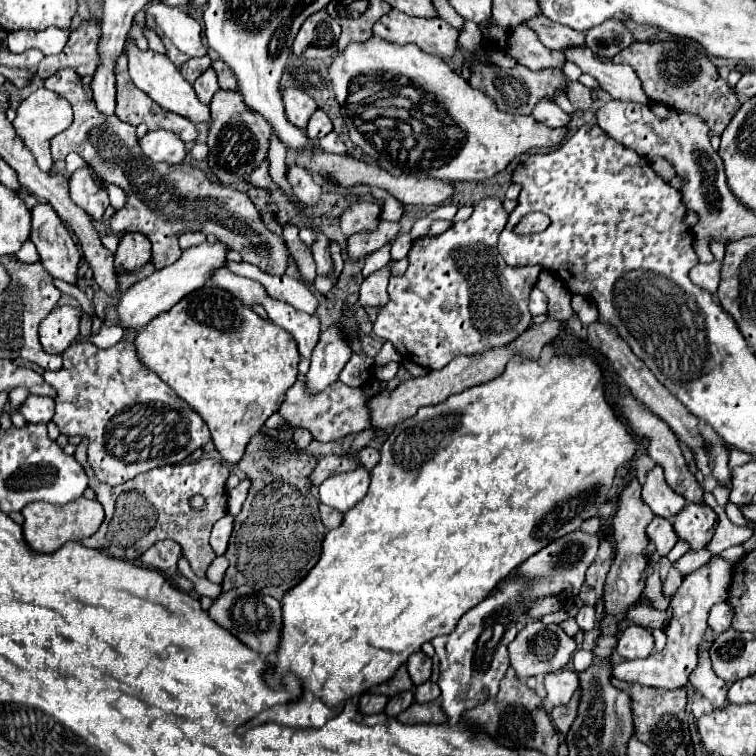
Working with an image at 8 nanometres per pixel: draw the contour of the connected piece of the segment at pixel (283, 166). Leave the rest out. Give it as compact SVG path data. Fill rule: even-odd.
M271 137L271 147L269 147L269 173L273 177L273 181L287 193L293 197L291 189L289 189L289 183L285 181L285 171L287 171L287 147L277 139L277 137Z

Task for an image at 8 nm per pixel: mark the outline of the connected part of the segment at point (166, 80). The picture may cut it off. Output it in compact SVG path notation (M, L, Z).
M125 39L125 55L129 59L129 75L133 79L133 83L145 91L153 101L157 101L163 109L179 113L183 117L193 119L193 123L209 123L209 105L203 105L195 91L193 85L187 83L181 73L177 71L177 67L163 55L163 53L155 53L153 49L145 49L141 51L139 47L133 47L133 39Z

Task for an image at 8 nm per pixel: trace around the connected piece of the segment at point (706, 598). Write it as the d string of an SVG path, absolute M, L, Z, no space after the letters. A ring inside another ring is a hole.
M715 555L705 565L701 565L701 569L687 575L681 587L677 589L677 593L671 597L671 603L667 609L667 619L663 625L667 633L665 649L661 653L649 655L647 659L617 663L613 665L613 675L621 681L635 681L641 685L651 685L651 687L663 687L663 689L685 687L689 673L697 665L697 645L701 643L701 637L707 629L709 607L713 607L713 603L725 601L729 579L733 579L733 563L719 555Z

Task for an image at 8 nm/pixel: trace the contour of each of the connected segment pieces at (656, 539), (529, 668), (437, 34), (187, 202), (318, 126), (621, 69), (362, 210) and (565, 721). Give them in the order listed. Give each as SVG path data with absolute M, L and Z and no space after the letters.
M655 517L647 527L647 535L655 543L657 555L667 555L673 549L673 545L679 541L671 521L665 517Z
M531 621L527 623L515 637L513 643L509 643L509 657L511 657L511 667L515 669L517 677L519 679L529 679L529 677L535 677L535 675L547 675L547 673L553 673L557 669L563 669L575 649L577 649L577 643L573 637L569 637L559 625L551 625L551 639L547 639L547 629L549 625L541 623L541 621Z
M391 9L387 15L383 15L373 25L373 33L399 45L415 43L425 53L437 55L441 59L449 59L457 51L459 37L459 31L439 17L411 17L397 9Z
M61 69L59 73L47 77L45 87L65 97L75 111L73 125L51 139L53 159L65 159L71 151L75 151L91 163L99 179L111 181L127 191L129 201L123 209L119 209L119 215L109 219L109 229L119 235L125 231L143 233L153 245L155 269L171 265L179 259L177 237L181 233L203 231L205 235L217 235L219 241L227 243L235 251L241 251L241 259L257 265L261 271L269 275L285 273L289 251L281 237L265 229L259 211L245 193L209 181L205 173L193 165L153 163L143 157L137 145L135 127L123 123L115 115L101 115L93 103L91 89L81 83L81 77L73 69Z
M317 109L313 113L313 117L309 119L309 125L307 125L307 135L313 139L313 141L319 141L321 137L325 137L327 133L331 133L333 125L331 125L331 119L321 111Z
M569 47L563 51L567 61L575 63L583 73L589 73L597 79L599 87L607 91L613 99L649 103L647 95L641 89L641 81L629 65L615 65L605 57L595 55L589 47Z
M359 199L357 203L349 205L349 209L341 215L341 229L349 237L359 231L371 231L377 227L381 207L371 201Z
M575 691L575 695L573 695L573 699L565 705L565 707L553 707L553 715L551 715L551 719L553 719L553 725L557 727L557 731L559 733L567 733L569 731L569 727L573 725L573 721L575 721L575 717L577 717L577 707L579 707L579 699L581 699L581 691Z

